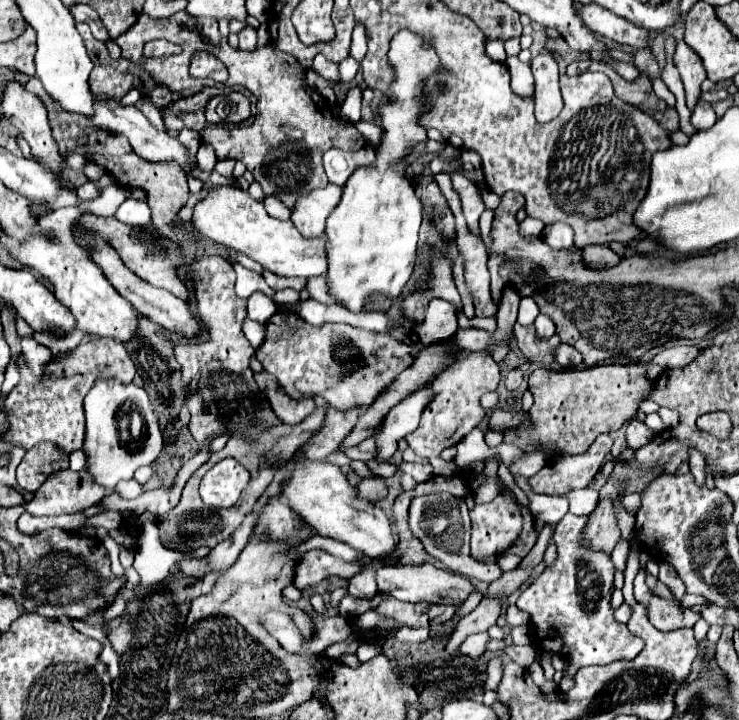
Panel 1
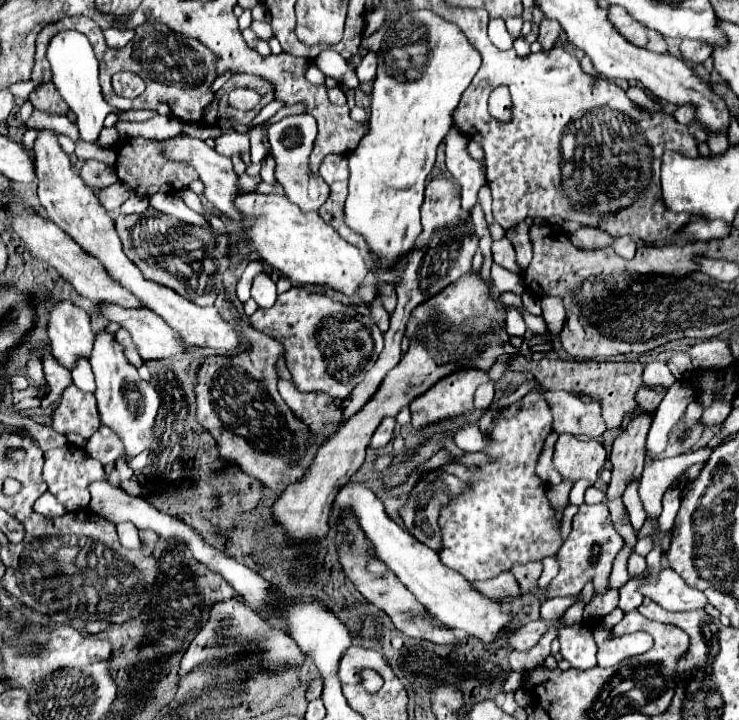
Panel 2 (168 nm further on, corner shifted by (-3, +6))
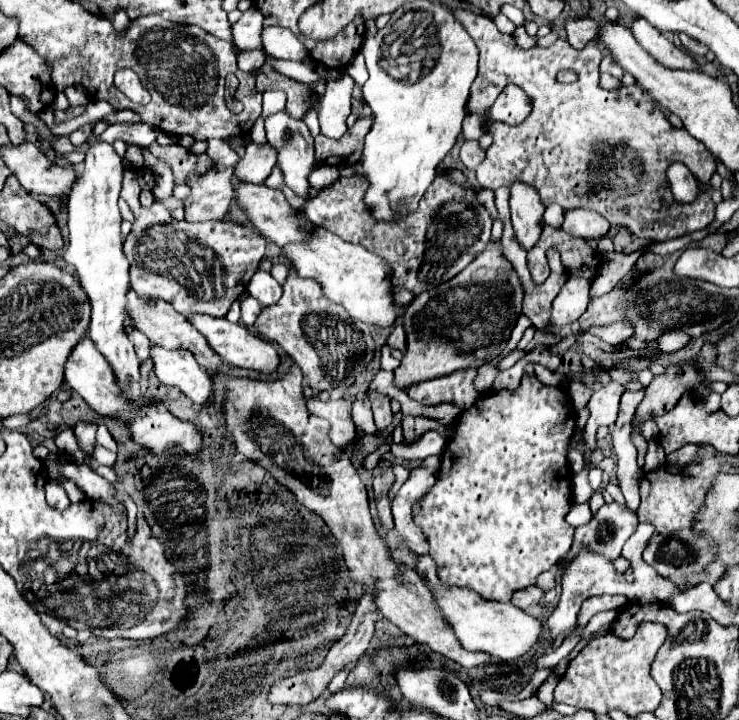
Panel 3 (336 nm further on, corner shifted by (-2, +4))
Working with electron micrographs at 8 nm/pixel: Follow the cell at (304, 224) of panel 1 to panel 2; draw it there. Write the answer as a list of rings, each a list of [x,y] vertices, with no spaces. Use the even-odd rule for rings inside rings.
[[[304,114],[304,116],[288,116],[288,118],[280,120],[278,124],[274,124],[268,130],[270,154],[276,160],[274,176],[284,186],[286,198],[290,202],[298,204],[304,212],[318,210],[326,202],[326,198],[330,194],[328,184],[324,180],[314,180],[312,170],[308,168],[308,156],[310,156],[310,152],[314,148],[314,140],[316,140],[316,124],[312,124],[312,116],[310,114]]]

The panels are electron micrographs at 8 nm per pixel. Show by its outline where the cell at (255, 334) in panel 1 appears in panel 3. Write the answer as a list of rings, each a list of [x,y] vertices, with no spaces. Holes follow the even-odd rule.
[[[247,298],[243,304],[241,304],[241,320],[245,326],[251,326],[255,322],[255,318],[259,316],[261,312],[261,304],[255,300],[255,298]]]

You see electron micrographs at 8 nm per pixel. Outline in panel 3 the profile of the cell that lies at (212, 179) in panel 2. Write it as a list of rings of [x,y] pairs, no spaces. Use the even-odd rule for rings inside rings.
[[[235,174],[231,176],[231,186],[233,186],[233,194],[235,194],[235,204],[241,208],[241,212],[247,216],[247,222],[269,242],[275,242],[277,246],[285,246],[289,242],[295,240],[303,240],[303,232],[299,232],[299,228],[295,228],[295,220],[291,220],[291,206],[287,204],[287,200],[283,198],[283,194],[279,190],[267,188],[263,184],[249,184],[249,182],[241,182]]]

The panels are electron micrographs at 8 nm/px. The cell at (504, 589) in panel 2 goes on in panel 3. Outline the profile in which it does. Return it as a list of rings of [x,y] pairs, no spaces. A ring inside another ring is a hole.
[[[537,586],[521,588],[521,590],[513,592],[513,596],[511,596],[511,604],[515,604],[517,608],[529,608],[529,606],[539,604],[541,596],[543,596],[543,592],[541,592]]]

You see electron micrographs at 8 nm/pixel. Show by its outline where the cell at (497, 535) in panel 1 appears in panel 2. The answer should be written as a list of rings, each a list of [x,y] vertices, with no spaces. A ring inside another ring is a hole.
[[[530,392],[518,404],[504,408],[484,448],[490,462],[476,466],[476,474],[466,482],[470,492],[452,498],[440,510],[440,560],[466,580],[490,580],[508,572],[514,564],[558,554],[562,546],[560,520],[546,496],[546,484],[534,472],[550,432],[552,412],[538,392]]]

